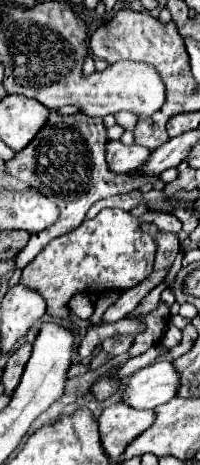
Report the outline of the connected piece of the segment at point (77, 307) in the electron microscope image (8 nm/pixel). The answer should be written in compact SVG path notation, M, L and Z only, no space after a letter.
M78 293L72 297L69 307L81 319L88 319L94 311L94 303L87 294Z

